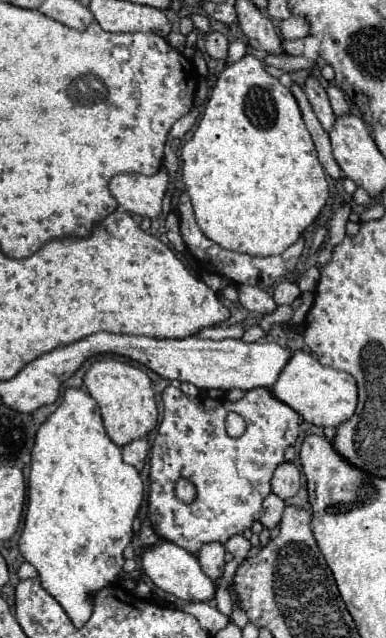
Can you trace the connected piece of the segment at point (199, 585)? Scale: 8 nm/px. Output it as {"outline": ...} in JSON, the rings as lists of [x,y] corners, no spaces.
{"outline":[[[162,541],[154,547],[144,549],[142,553],[142,567],[146,571],[146,575],[150,577],[150,581],[160,587],[162,591],[184,599],[184,601],[210,601],[214,597],[214,583],[208,575],[204,575],[204,571],[200,569],[198,557],[170,541]]]}

